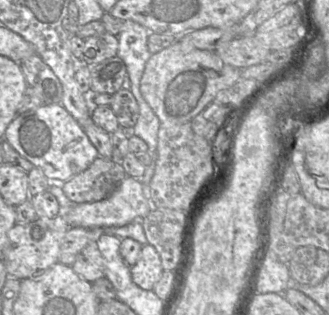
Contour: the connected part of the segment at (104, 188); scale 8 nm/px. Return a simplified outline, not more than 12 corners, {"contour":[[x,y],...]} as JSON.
{"contour":[[97,157],[63,183],[75,204],[99,202],[126,177],[121,163]]}

